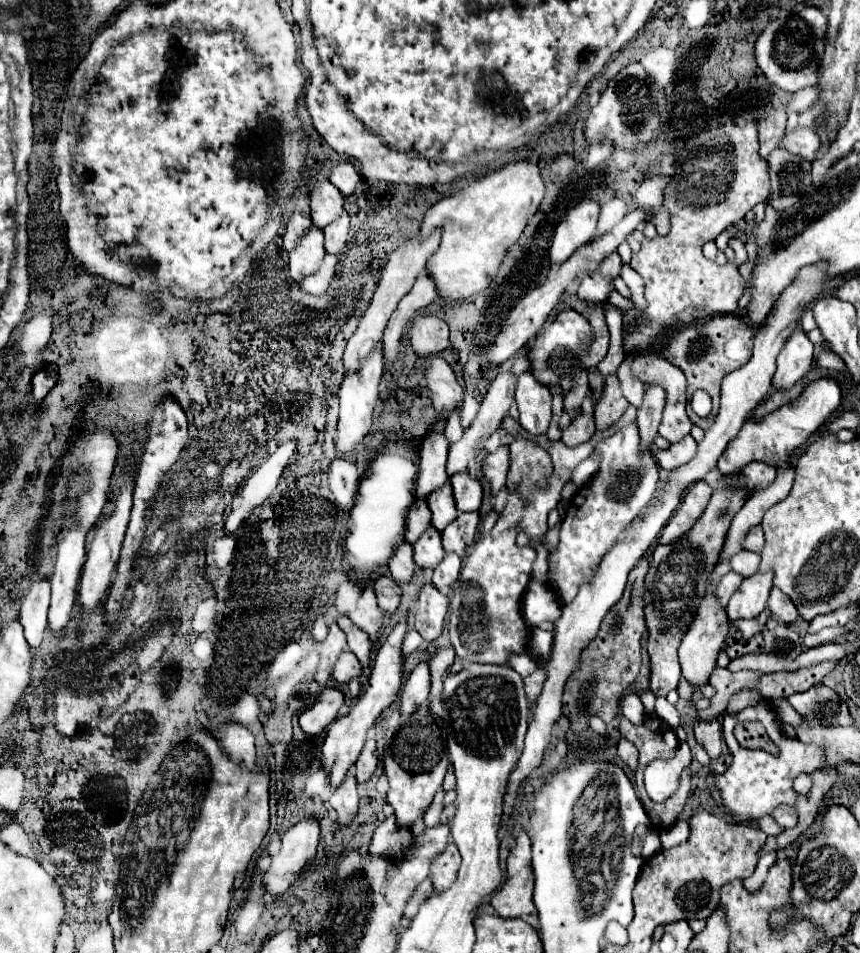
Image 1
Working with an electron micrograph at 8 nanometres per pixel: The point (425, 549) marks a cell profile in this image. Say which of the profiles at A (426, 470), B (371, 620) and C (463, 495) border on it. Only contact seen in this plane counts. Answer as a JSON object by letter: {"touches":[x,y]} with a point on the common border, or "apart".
{"A":"apart","B":"apart","C":"apart"}

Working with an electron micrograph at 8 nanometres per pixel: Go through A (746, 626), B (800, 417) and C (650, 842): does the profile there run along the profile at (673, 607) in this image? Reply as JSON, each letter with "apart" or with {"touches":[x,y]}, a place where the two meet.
{"A":"apart","B":{"touches":[732,472]},"C":"apart"}

